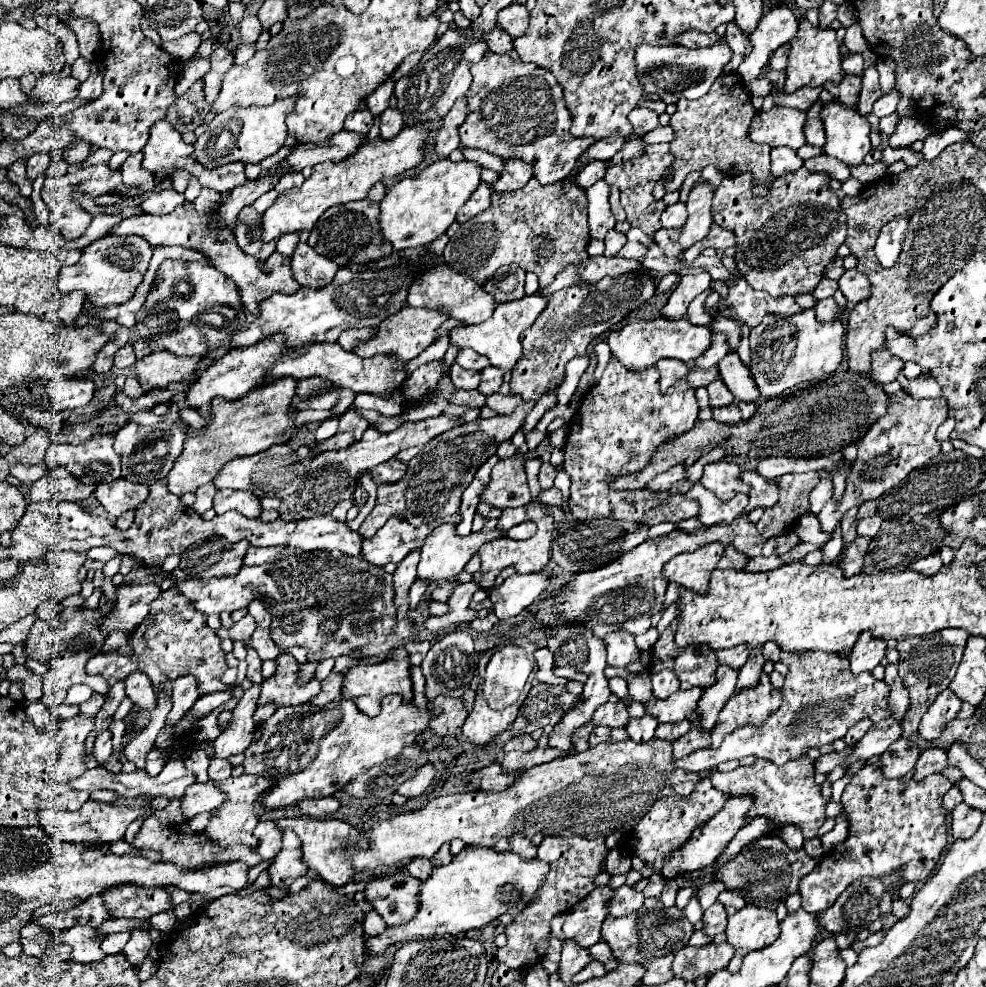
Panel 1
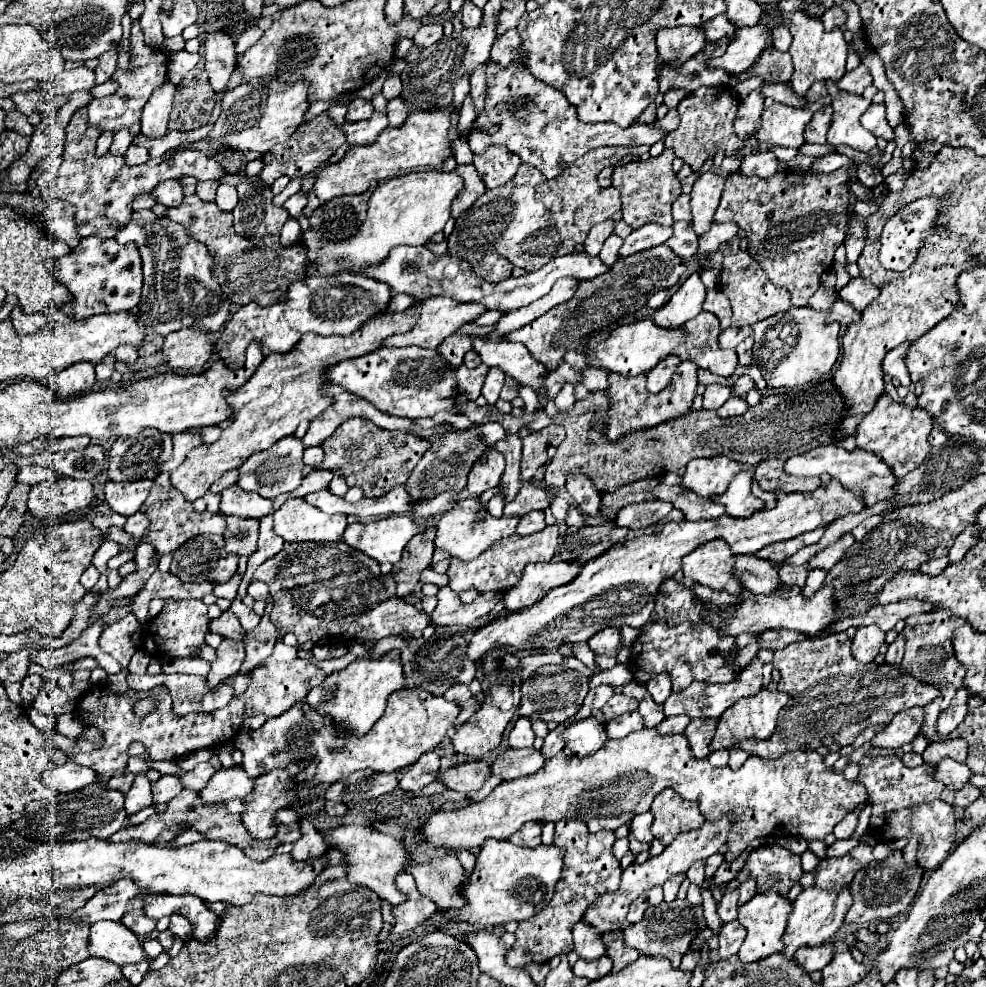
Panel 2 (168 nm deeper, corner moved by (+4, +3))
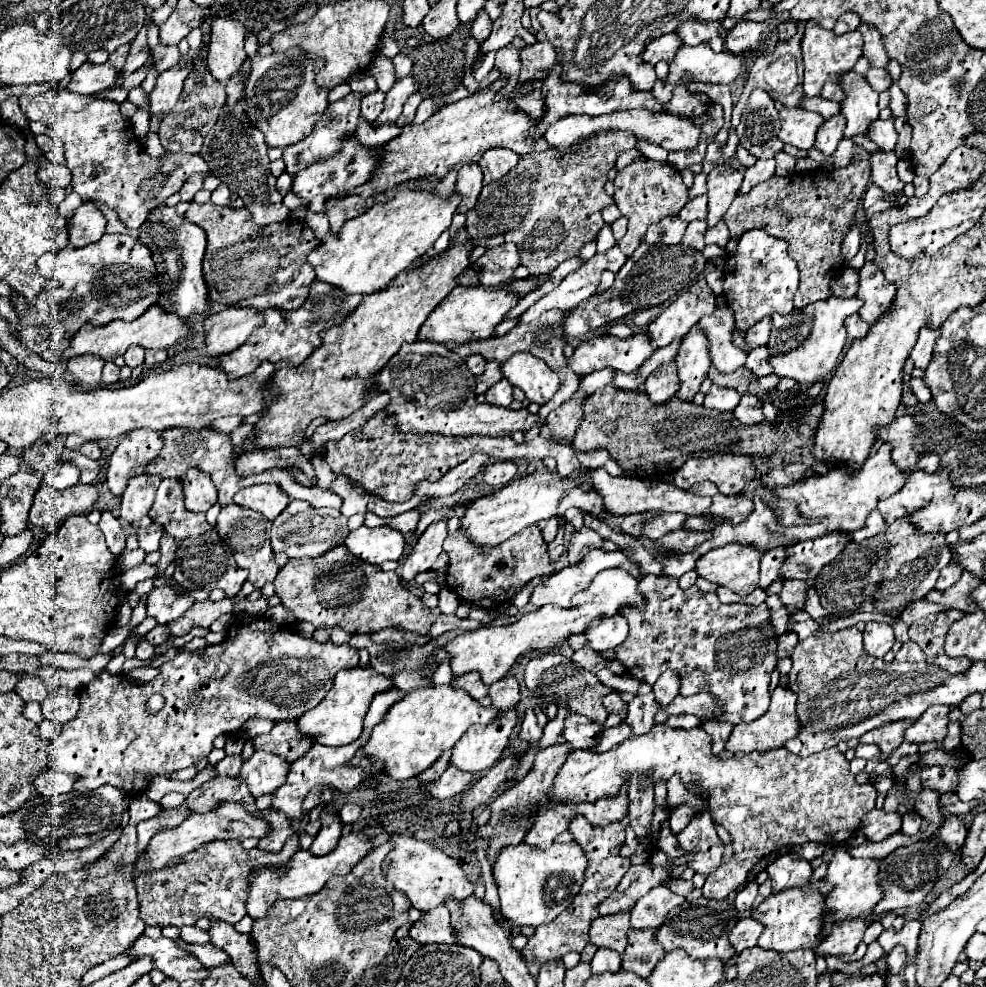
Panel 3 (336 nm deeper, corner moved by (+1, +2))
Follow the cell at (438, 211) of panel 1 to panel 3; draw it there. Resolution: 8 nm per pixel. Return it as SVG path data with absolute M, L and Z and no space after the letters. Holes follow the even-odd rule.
M397 191L385 205L377 203L363 215L347 221L339 233L327 233L307 261L311 263L317 281L339 287L347 291L347 295L371 295L383 291L401 271L411 267L415 259L423 257L443 231L449 229L457 205L459 197L455 193L449 199L441 199L427 191Z

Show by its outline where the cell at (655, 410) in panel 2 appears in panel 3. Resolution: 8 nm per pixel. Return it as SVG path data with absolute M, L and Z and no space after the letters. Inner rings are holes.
M697 325L681 341L677 357L675 357L677 369L679 369L679 379L681 379L681 389L679 389L677 397L691 401L695 397L695 393L699 391L699 387L711 367L711 357L709 357L707 345L709 345L707 337Z

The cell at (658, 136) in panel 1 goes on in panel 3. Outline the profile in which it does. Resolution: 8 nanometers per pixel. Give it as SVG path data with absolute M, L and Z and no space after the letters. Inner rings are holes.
M615 131L615 133L609 133L609 135L599 135L599 137L593 139L591 143L587 143L587 145L583 145L583 147L579 147L579 149L569 149L569 151L565 151L565 153L551 149L551 151L545 151L545 153L521 155L521 157L519 157L519 163L517 163L503 179L497 179L497 181L493 181L491 185L485 185L485 187L483 187L483 191L481 191L481 195L479 195L479 199L477 199L477 203L475 203L475 207L473 207L471 211L467 211L467 231L469 231L469 235L475 239L475 245L483 245L483 247L489 247L489 249L491 249L491 247L497 247L497 245L503 245L503 243L515 243L515 245L519 247L519 253L521 253L521 265L525 265L531 275L545 275L545 273L551 273L559 263L563 263L563 261L575 257L575 255L579 253L581 245L587 243L587 241L593 241L593 239L597 237L597 233L601 231L601 227L605 225L605 221L603 221L603 217L601 217L601 209L603 209L605 205L611 205L611 203L613 203L613 197L609 197L609 195L605 193L605 189L603 189L605 183L607 183L607 173L613 169L617 155L623 153L623 151L627 151L627 149L633 149L635 143L637 143L637 139L635 139L633 133L629 133L629 131Z

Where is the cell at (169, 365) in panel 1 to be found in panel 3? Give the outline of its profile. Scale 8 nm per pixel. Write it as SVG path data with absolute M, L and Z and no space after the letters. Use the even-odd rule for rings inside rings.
M227 307L205 319L207 329L207 353L225 355L245 343L251 331L265 323L259 309L253 307Z

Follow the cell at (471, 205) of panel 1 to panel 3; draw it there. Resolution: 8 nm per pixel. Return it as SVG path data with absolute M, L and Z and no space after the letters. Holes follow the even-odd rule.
M467 165L467 167L459 169L455 191L461 197L461 203L457 207L457 213L467 213L475 205L475 201L481 193L481 187L483 187L481 179L483 179L483 175L477 165Z

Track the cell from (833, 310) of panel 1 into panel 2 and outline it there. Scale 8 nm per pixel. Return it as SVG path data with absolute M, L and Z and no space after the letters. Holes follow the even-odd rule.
M840 298L832 304L832 308L828 312L828 322L840 322L842 326L846 326L850 322L856 322L858 318L860 318L858 310L854 310L848 302L844 302Z

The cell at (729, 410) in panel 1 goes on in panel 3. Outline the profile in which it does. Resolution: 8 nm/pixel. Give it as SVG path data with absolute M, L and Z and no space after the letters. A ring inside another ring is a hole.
M743 395L739 407L733 411L733 415L743 423L743 425L761 425L765 421L763 415L763 403L753 397L753 395Z

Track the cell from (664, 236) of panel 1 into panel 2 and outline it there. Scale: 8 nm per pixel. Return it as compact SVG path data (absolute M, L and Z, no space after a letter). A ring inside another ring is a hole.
M678 222L672 226L674 234L668 238L668 242L664 242L676 256L680 258L692 258L696 254L698 248L698 236L694 234L692 226L688 222Z

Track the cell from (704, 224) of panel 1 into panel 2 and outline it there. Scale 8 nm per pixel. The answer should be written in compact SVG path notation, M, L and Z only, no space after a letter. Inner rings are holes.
M706 172L698 176L690 192L690 208L692 208L692 228L698 236L710 230L714 210L718 206L720 194L724 188L724 178L716 172Z

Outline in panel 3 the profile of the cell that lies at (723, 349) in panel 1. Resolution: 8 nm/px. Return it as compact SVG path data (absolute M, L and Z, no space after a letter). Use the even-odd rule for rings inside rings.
M763 317L763 321L755 323L751 327L751 331L747 331L745 339L747 339L747 345L749 347L765 347L767 341L769 341L769 335L771 335L771 329L773 329L773 323L771 323L771 317Z

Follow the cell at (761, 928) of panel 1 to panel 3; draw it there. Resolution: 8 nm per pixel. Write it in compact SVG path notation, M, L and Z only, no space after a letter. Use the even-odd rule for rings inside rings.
M787 889L771 895L763 901L761 907L753 911L753 919L763 921L765 931L759 937L761 949L775 949L779 953L793 951L793 949L815 949L817 943L823 939L823 895L817 889Z

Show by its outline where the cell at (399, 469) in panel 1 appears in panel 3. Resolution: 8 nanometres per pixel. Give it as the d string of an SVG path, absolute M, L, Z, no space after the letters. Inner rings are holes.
M379 413L377 417L369 419L363 427L349 431L339 441L327 441L325 443L325 455L323 459L329 463L335 475L347 475L355 483L359 483L367 493L379 495L385 501L409 501L415 493L415 487L419 481L439 481L449 469L457 467L459 463L467 461L473 453L483 451L495 461L511 461L511 459L543 459L543 457L555 457L559 463L559 475L569 475L575 469L591 469L591 467L613 467L611 455L603 451L591 451L591 453L579 453L573 451L567 445L547 443L545 437L537 435L533 441L517 445L511 437L507 439L495 439L489 435L457 435L457 437L445 437L445 435L411 435L403 433L393 425L387 425L385 413ZM333 447L343 447L333 455ZM391 447L399 447L399 453Z

